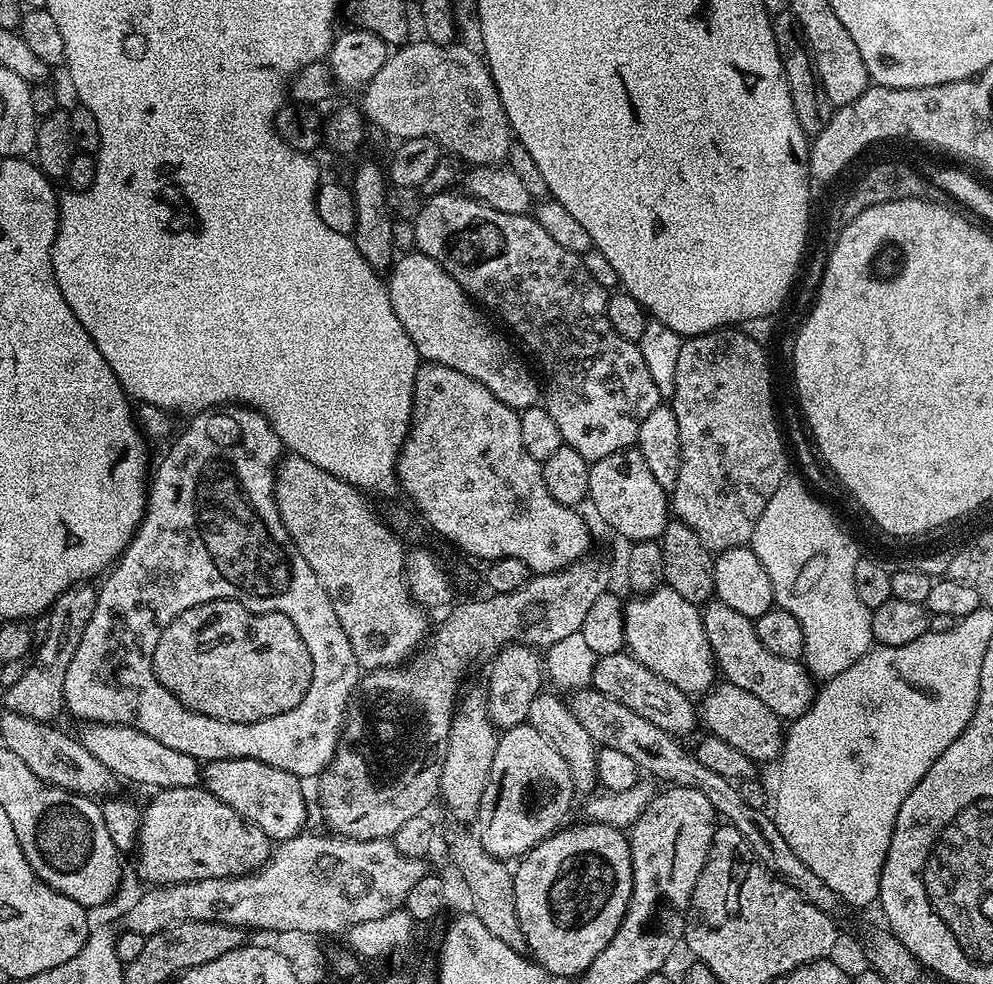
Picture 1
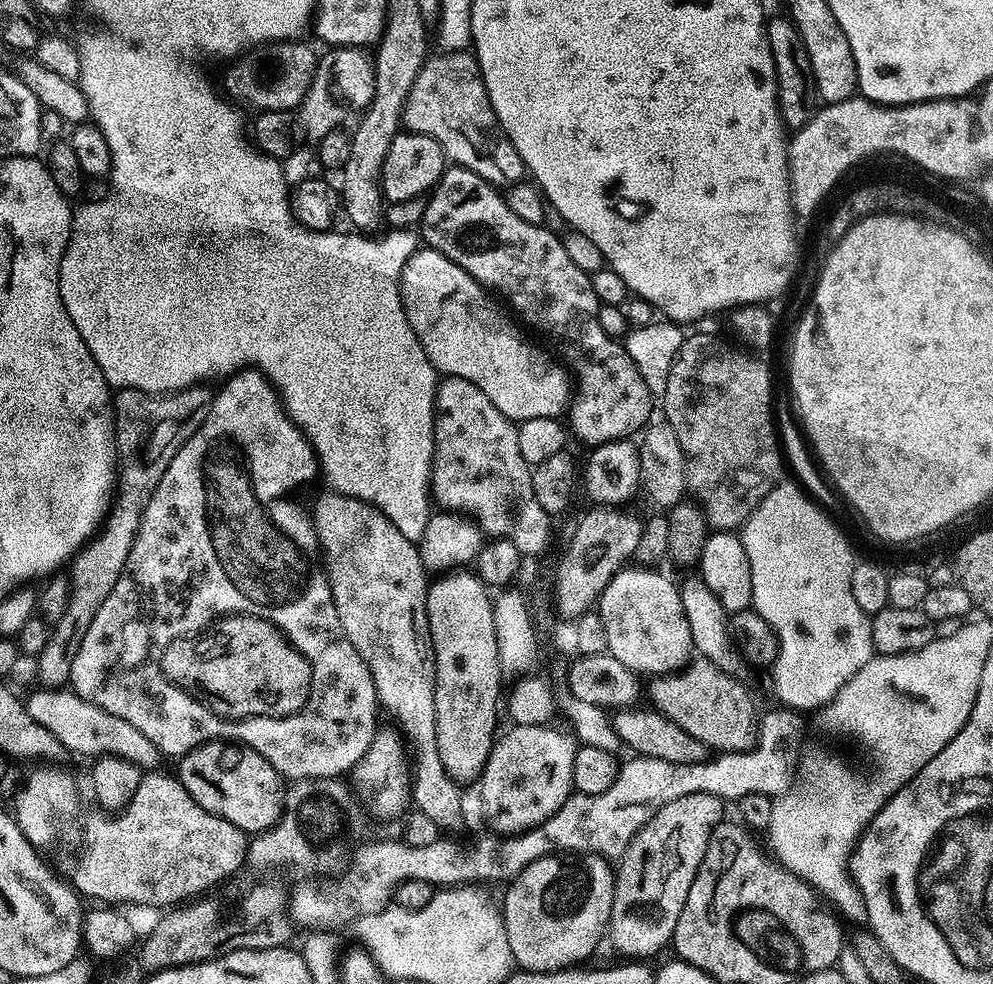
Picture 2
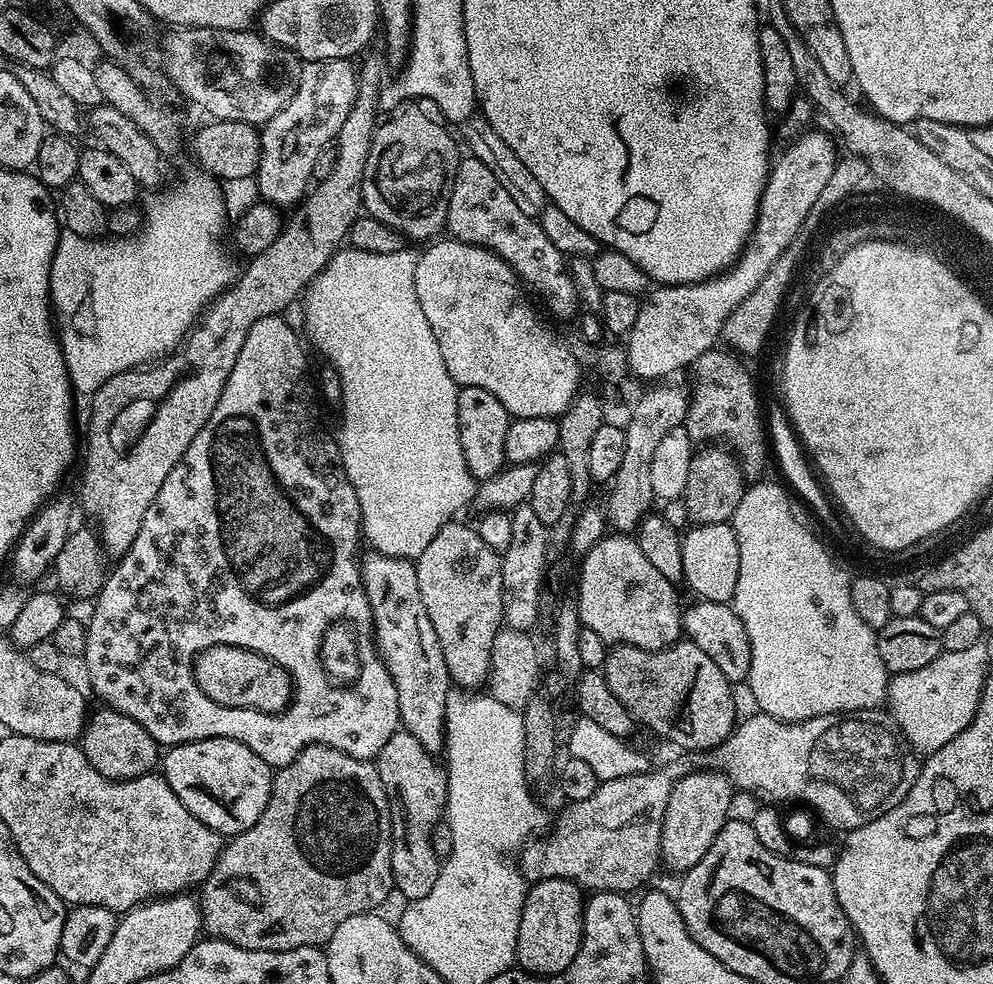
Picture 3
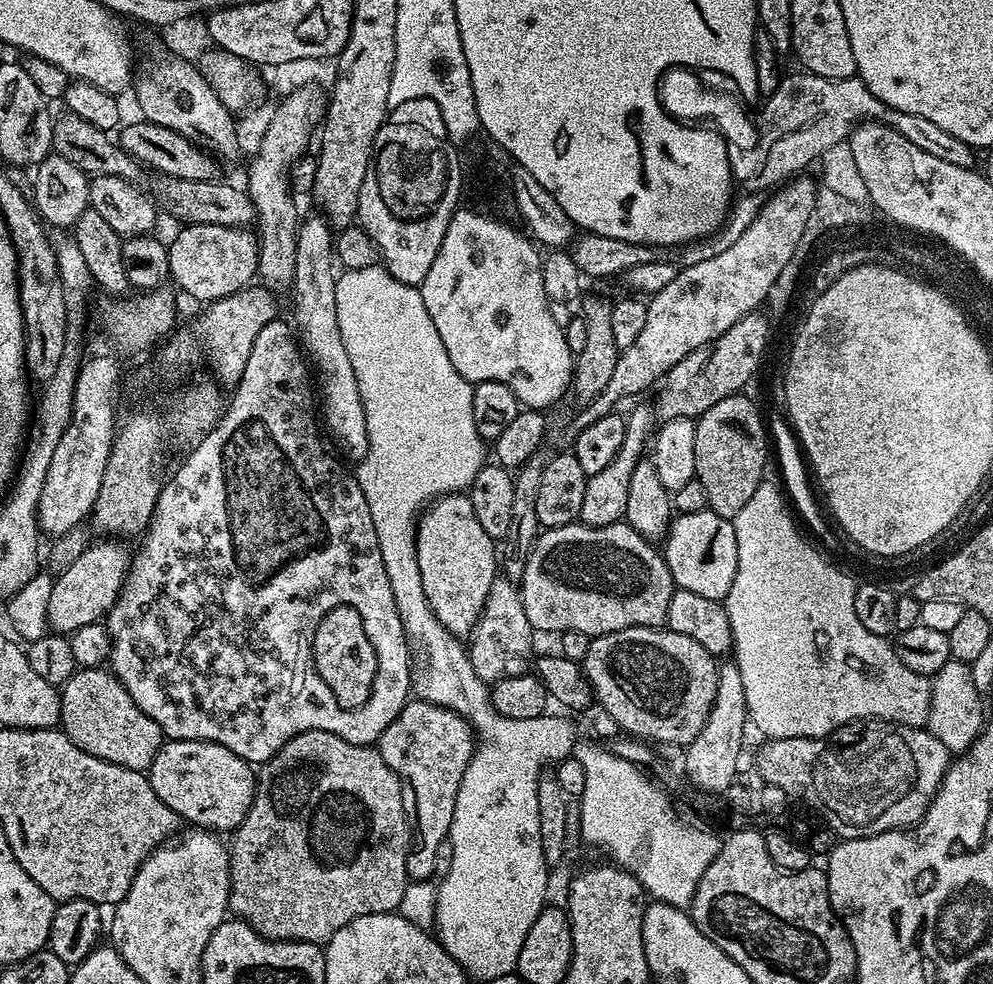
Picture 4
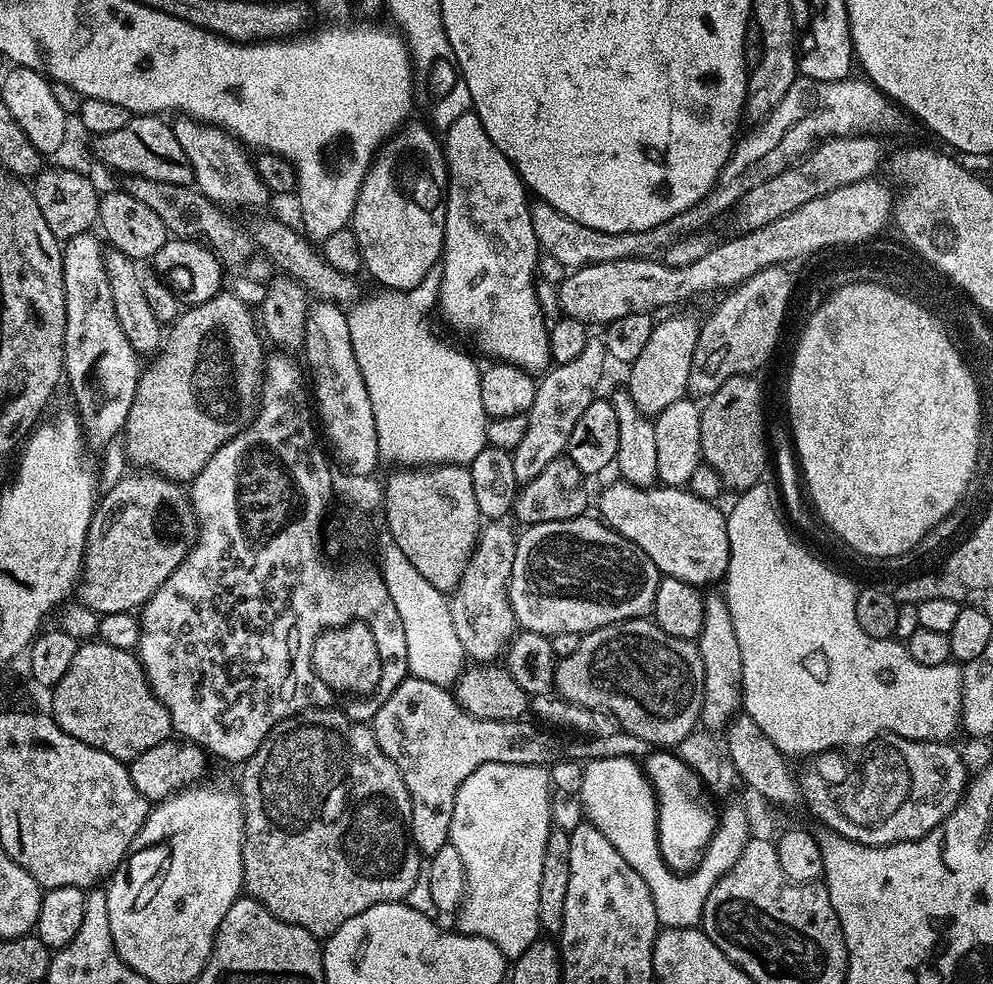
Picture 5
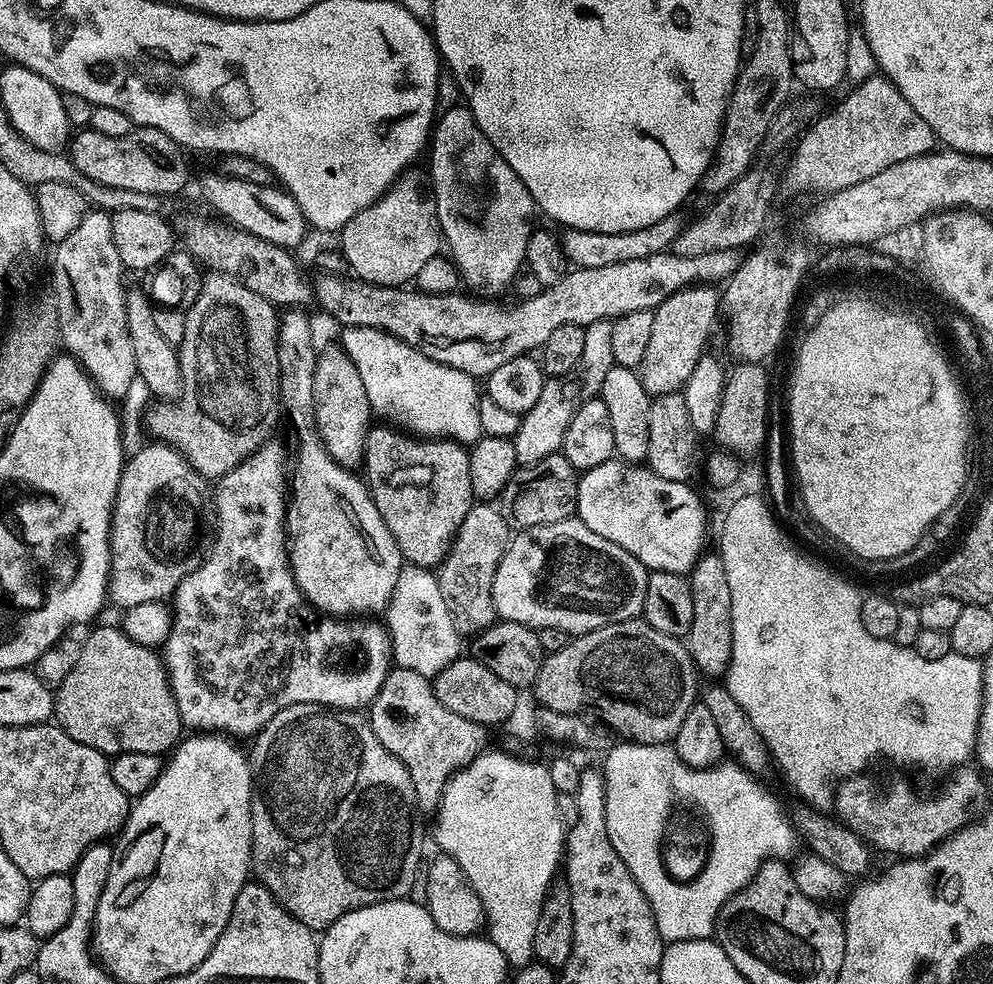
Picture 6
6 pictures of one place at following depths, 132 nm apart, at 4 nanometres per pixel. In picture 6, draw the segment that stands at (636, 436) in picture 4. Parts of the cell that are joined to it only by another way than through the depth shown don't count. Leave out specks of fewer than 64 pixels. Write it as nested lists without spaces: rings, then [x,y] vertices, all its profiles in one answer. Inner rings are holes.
[[[693,283],[670,294],[666,302],[654,309],[654,326],[650,329],[650,343],[638,375],[649,397],[680,392],[705,353],[704,343],[712,330],[716,315],[722,312],[722,296],[711,284]]]

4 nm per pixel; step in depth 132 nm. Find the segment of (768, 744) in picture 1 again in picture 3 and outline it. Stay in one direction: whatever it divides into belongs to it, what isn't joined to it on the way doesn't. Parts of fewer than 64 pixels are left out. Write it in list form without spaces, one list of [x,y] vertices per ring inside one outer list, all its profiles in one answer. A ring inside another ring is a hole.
[[[681,638],[668,648],[646,650],[629,644],[615,645],[604,660],[604,680],[618,694],[622,706],[630,710],[633,721],[645,724],[652,732],[665,736],[680,748],[700,752],[703,748],[715,750],[732,735],[737,723],[736,700],[732,697],[733,681],[718,670],[718,666],[692,640]]]

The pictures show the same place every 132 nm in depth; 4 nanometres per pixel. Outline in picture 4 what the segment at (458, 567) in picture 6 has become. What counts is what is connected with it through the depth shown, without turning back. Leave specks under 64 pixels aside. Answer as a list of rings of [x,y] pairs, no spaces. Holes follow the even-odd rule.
[[[498,576],[466,644],[468,660],[474,666],[474,674],[478,674],[478,678],[482,678],[489,686],[502,679],[525,675],[534,660],[532,636],[534,637],[534,629],[526,618],[517,585],[505,576]]]

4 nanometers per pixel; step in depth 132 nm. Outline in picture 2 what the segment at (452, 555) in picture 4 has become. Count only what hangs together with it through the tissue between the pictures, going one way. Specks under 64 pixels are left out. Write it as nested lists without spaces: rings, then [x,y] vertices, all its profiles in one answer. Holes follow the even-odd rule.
[[[449,570],[443,574],[437,575],[429,583],[428,597],[426,598],[426,614],[428,615],[428,625],[430,626],[430,638],[434,646],[436,655],[436,690],[434,696],[435,714],[436,714],[436,737],[438,738],[438,752],[442,754],[442,764],[446,766],[446,772],[450,774],[452,780],[461,786],[467,786],[468,783],[479,781],[480,775],[484,773],[484,767],[488,764],[489,757],[492,756],[492,747],[497,739],[496,732],[496,711],[502,708],[502,688],[500,692],[500,678],[502,671],[500,669],[498,654],[498,639],[494,630],[494,610],[492,609],[492,596],[490,595],[489,585],[472,570]]]

